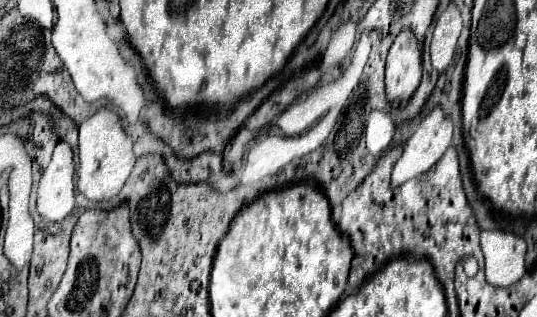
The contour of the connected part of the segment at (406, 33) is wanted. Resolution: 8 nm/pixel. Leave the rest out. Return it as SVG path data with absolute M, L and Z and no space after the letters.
M403 29L389 55L385 75L385 95L391 103L405 105L421 81L421 51L417 39L409 29Z

